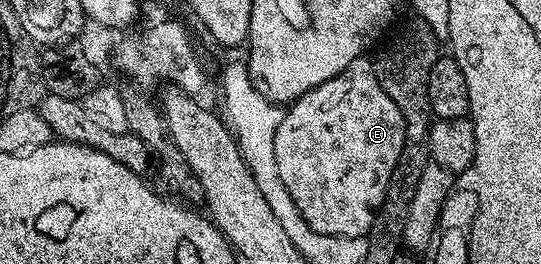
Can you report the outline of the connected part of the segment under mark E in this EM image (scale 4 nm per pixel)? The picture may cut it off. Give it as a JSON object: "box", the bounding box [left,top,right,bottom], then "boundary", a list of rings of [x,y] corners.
{"box":[274,57,404,239],"boundary":[[[361,57],[350,61],[338,77],[310,89],[285,110],[282,125],[274,133],[274,157],[278,161],[278,177],[294,197],[298,213],[306,217],[310,229],[323,235],[347,239],[367,236],[376,220],[376,212],[384,203],[394,165],[398,165],[404,148],[404,118],[390,101],[386,89],[378,85],[373,60]]]}

